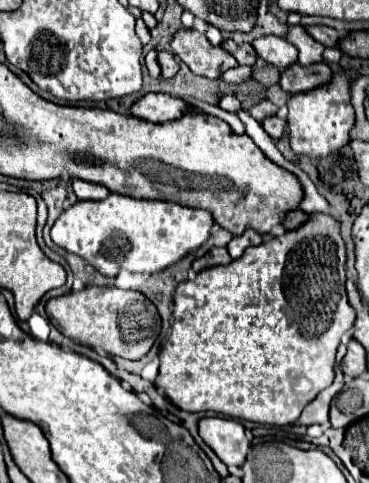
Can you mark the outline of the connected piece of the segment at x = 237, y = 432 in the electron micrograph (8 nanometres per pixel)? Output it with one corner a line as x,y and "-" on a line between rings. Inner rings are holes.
201,418
199,436
227,466
241,466
249,452
245,428
233,418

